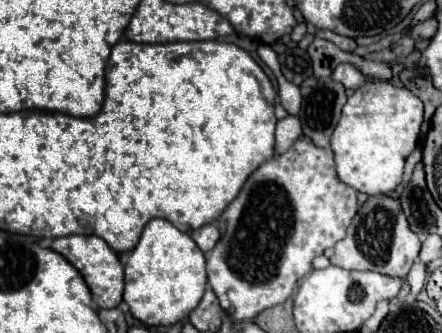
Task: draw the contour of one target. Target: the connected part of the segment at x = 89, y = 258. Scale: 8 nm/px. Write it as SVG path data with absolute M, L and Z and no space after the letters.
M63 236L53 240L53 250L63 254L85 278L99 308L115 308L123 300L123 266L107 242L99 236Z

